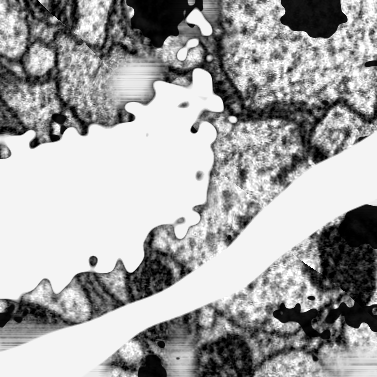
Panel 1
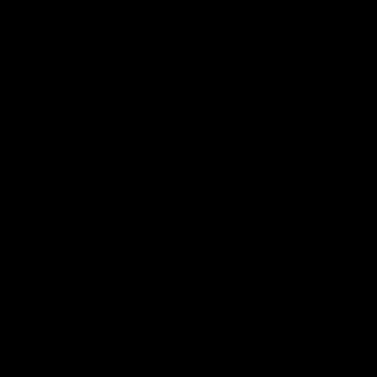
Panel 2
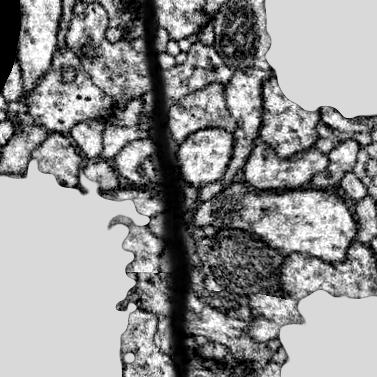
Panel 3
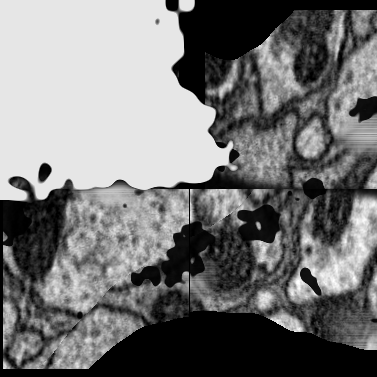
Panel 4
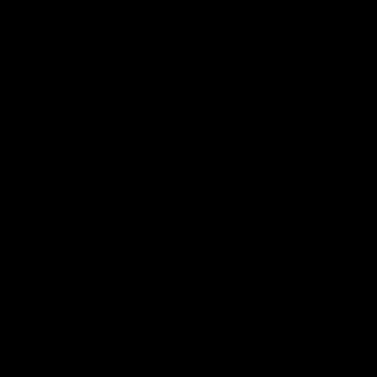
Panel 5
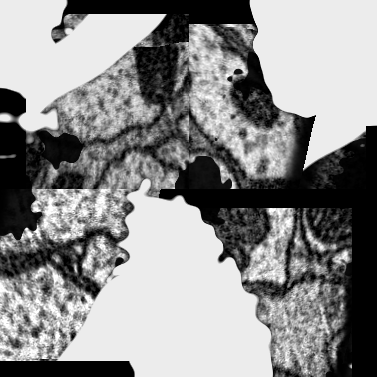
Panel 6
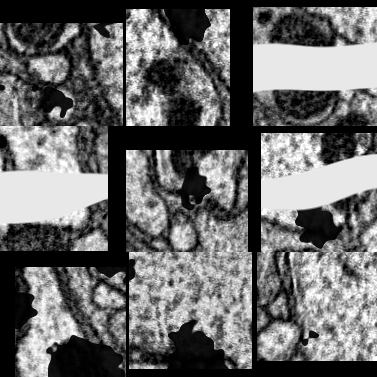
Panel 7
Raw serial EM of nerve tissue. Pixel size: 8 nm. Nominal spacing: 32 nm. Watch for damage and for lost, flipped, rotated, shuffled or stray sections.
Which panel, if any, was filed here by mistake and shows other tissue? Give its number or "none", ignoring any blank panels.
3

